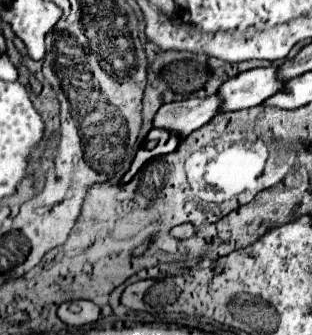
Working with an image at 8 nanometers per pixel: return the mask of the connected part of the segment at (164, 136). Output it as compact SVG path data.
M152 129L146 139L142 141L134 161L132 161L132 167L128 169L128 173L136 173L148 159L152 157L158 157L158 155L166 155L170 151L176 149L176 145L180 143L178 137L172 137L168 131L162 131L162 129Z

